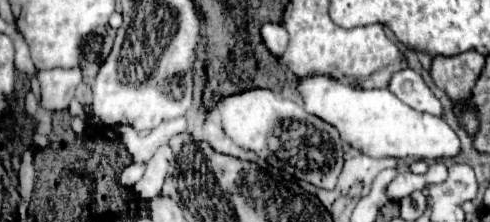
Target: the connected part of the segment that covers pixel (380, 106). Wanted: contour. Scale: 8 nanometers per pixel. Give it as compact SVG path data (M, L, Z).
M311 74L295 80L305 110L335 126L341 140L373 158L421 158L437 160L459 154L457 134L437 116L415 112L387 88L355 88L329 74Z

